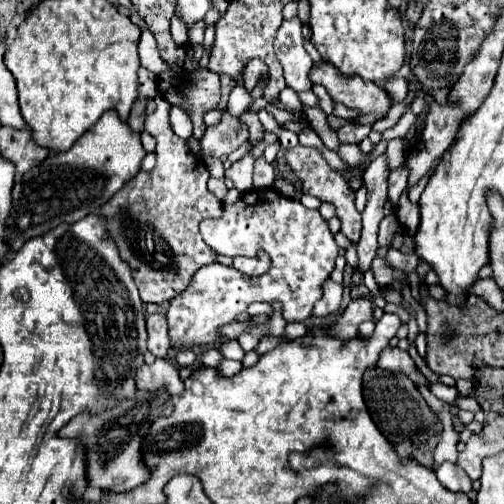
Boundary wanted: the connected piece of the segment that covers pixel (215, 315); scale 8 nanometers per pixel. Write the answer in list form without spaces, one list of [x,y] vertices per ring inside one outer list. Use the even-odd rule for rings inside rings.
[[[263,188],[263,190],[253,190],[243,194],[237,202],[227,204],[223,202],[223,214],[219,218],[205,218],[199,224],[203,240],[217,250],[219,254],[225,256],[251,256],[257,250],[265,250],[271,256],[271,268],[259,278],[215,278],[215,276],[203,276],[203,278],[193,278],[189,286],[183,290],[183,294],[171,298],[169,308],[167,308],[167,326],[169,326],[169,338],[171,342],[179,348],[185,350],[189,346],[207,346],[207,344],[217,344],[225,340],[225,334],[221,334],[221,328],[227,324],[237,322],[235,318],[249,308],[253,302],[279,302],[283,306],[283,318],[287,322],[303,322],[313,314],[315,302],[323,294],[323,284],[329,280],[329,274],[335,268],[335,258],[339,252],[339,246],[333,240],[333,234],[329,230],[327,220],[319,214],[319,210],[309,210],[305,208],[299,200],[287,198],[273,188]]]

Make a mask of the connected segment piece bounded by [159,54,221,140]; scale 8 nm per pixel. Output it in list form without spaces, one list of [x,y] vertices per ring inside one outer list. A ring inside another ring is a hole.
[[[191,54],[191,72],[175,72],[177,80],[159,82],[159,92],[169,104],[179,104],[191,116],[193,122],[193,138],[201,140],[205,134],[205,112],[213,110],[219,104],[221,86],[219,74],[211,74],[209,70],[201,70]]]

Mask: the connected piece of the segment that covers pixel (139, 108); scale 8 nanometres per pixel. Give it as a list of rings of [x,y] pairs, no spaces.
[[[139,98],[135,104],[133,104],[133,110],[129,114],[129,126],[135,130],[135,132],[143,132],[143,122],[145,122],[145,98]]]

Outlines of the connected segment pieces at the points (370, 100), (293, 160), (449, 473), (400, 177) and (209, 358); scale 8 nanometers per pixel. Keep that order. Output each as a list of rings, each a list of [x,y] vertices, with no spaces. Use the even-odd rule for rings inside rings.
[[[329,62],[313,66],[311,82],[325,86],[333,102],[341,102],[359,114],[375,112],[387,116],[387,112],[391,110],[391,96],[387,94],[387,90],[363,78],[347,78],[339,74],[339,70],[335,70],[335,66],[331,66]]]
[[[295,146],[291,150],[287,150],[285,154],[289,166],[293,168],[293,172],[297,174],[297,178],[303,182],[303,192],[317,196],[321,202],[331,202],[337,208],[337,216],[341,218],[341,232],[353,242],[359,242],[359,234],[361,234],[361,214],[355,208],[355,192],[351,190],[351,186],[323,160],[321,152],[317,148],[305,148],[305,146]]]
[[[443,462],[437,470],[435,470],[439,482],[447,488],[447,490],[453,490],[453,492],[463,492],[463,494],[469,494],[473,490],[471,486],[471,478],[465,474],[465,470],[461,470],[457,464],[451,464],[451,462]]]
[[[401,164],[397,170],[393,170],[393,172],[389,174],[387,200],[395,206],[397,200],[399,200],[399,196],[405,192],[405,188],[407,188],[407,170],[403,170],[403,164]]]
[[[209,348],[201,358],[201,362],[204,366],[217,367],[220,361],[223,359],[223,355],[216,348]]]

